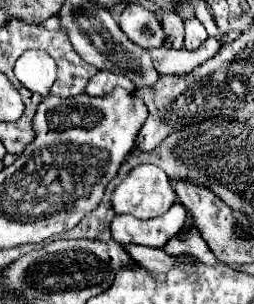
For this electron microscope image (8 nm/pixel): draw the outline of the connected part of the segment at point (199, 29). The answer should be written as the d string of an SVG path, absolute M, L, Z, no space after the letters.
M195 16L183 20L183 24L185 24L185 48L197 50L205 42L205 38L207 38L205 26Z

